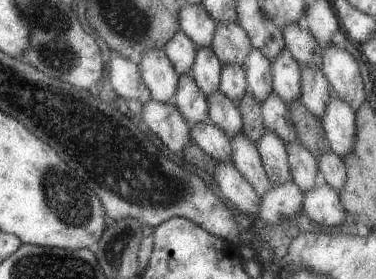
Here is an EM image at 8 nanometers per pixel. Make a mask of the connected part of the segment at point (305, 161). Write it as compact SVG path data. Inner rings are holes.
M300 142L286 144L287 165L295 186L302 192L313 189L318 173L316 156Z

